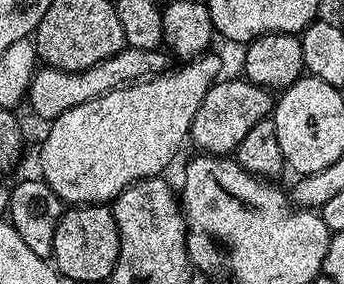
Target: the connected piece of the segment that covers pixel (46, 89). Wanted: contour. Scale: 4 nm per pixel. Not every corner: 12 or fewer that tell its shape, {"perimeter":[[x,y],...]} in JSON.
{"perimeter":[[127,46],[83,71],[42,65],[29,110],[52,121],[84,101],[171,70],[165,50]]}

